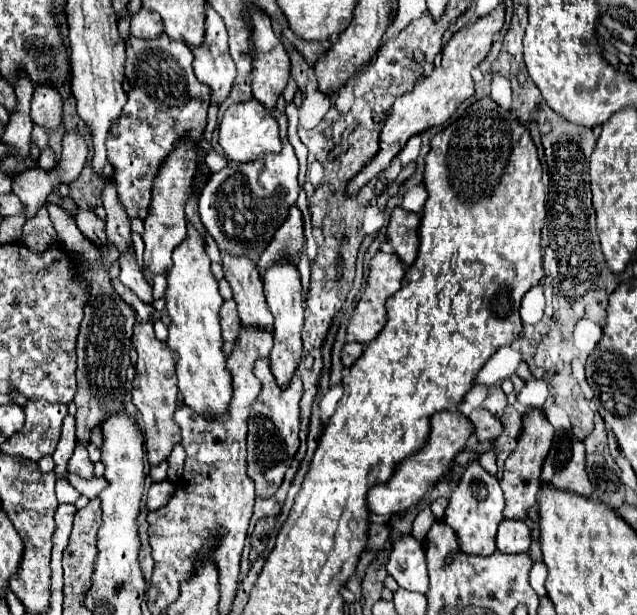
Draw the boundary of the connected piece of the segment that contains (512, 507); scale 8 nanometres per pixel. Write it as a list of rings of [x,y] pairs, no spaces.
[[[534,409],[524,417],[524,431],[518,439],[516,449],[506,459],[504,475],[500,479],[500,486],[504,491],[504,499],[506,499],[506,509],[504,509],[506,519],[524,521],[528,517],[528,509],[536,505],[536,497],[540,491],[540,471],[542,471],[542,463],[550,451],[552,437],[554,437],[554,427],[548,423],[548,419],[544,417],[542,411]]]

